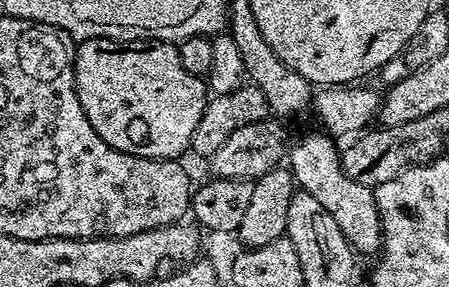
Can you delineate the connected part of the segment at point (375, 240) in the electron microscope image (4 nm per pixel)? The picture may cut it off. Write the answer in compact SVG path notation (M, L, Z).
M317 132L300 138L291 149L289 146L288 161L290 157L290 162L288 162L288 168L293 173L297 188L301 192L315 197L324 207L324 211L328 211L328 215L332 215L332 219L336 219L336 224L340 227L340 231L344 231L344 239L348 239L350 248L354 250L355 254L377 254L382 247L382 220L376 207L373 188L364 183L356 183L356 179L348 179L348 175L344 175L342 170L339 146L334 146L335 138L325 132Z

